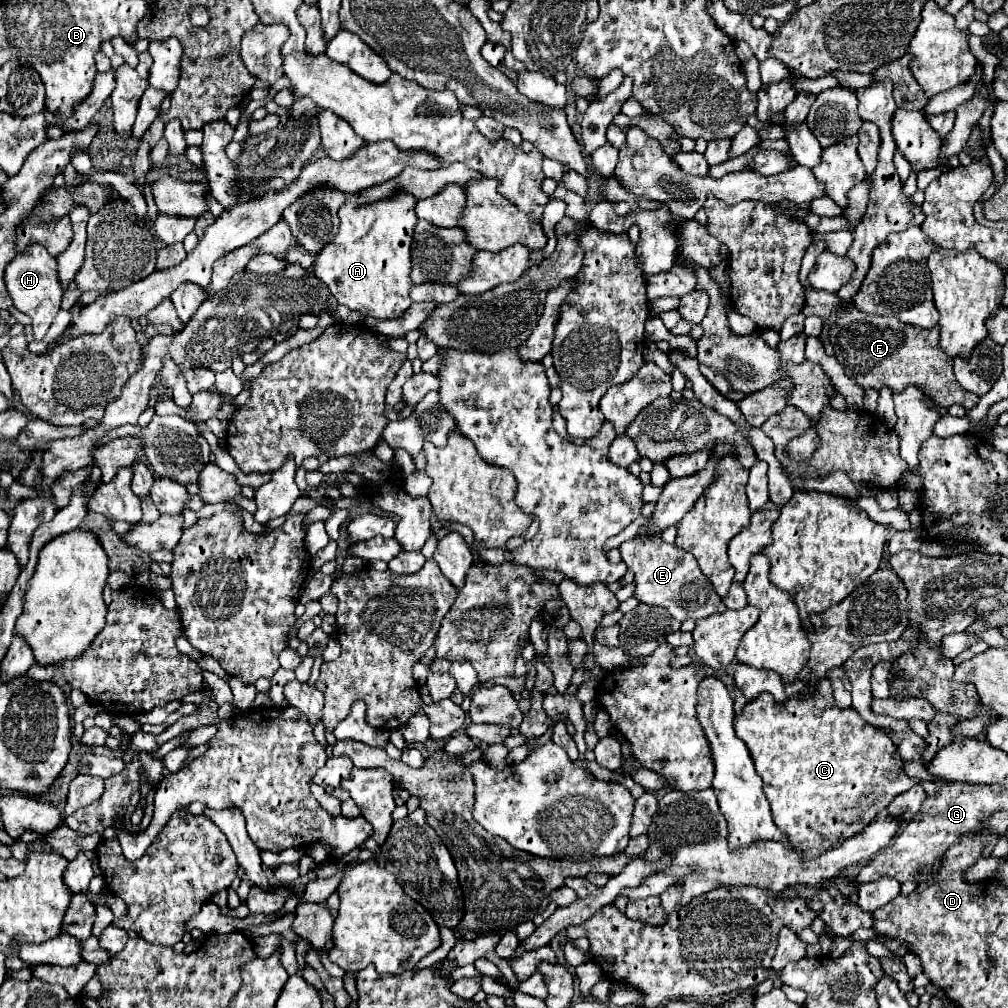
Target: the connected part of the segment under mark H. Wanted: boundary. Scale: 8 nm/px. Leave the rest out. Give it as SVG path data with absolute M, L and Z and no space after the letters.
M31 244L31 248L27 248L25 256L15 256L7 268L5 268L5 286L7 292L13 300L13 306L31 316L31 326L33 326L33 338L41 340L51 322L55 320L57 312L61 310L61 296L63 290L59 288L59 278L57 278L57 260L53 256L49 256L49 252L45 248L39 248L39 244Z

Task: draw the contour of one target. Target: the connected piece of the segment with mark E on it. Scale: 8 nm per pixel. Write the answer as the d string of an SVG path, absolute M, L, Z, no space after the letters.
M661 536L649 538L641 542L639 538L631 538L621 544L621 556L629 570L635 572L635 596L643 604L651 606L663 606L675 616L677 620L699 620L707 618L711 614L727 610L723 600L717 596L717 592L711 588L711 582L703 576L699 570L699 564L689 552L683 552L681 548L675 548L673 544L661 542Z

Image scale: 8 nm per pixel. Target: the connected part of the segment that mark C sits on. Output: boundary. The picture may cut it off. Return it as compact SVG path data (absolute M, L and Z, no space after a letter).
M827 678L819 680L819 684L815 686L813 696L803 696L803 700L787 700L787 702L779 704L779 702L773 700L771 694L763 692L761 696L757 696L755 700L751 700L751 702L745 704L745 708L741 710L741 714L733 720L733 728L735 728L735 734L747 744L749 754L751 754L751 758L753 758L753 762L755 762L755 770L757 770L757 774L763 778L763 792L765 792L769 804L771 804L775 824L785 832L787 842L791 844L791 848L801 854L801 860L813 860L813 858L817 858L819 854L823 854L823 852L827 852L827 850L839 846L839 844L845 842L847 838L859 834L865 826L869 826L869 824L875 820L875 816L877 816L881 810L885 810L885 808L891 804L891 800L893 800L897 794L903 794L903 792L907 792L911 786L921 784L919 778L909 777L903 772L903 760L901 760L901 756L899 756L899 752L897 752L897 748L895 748L895 744L891 742L891 738L889 738L887 732L883 732L883 730L879 730L879 728L873 728L873 726L869 726L867 722L863 722L861 716L859 716L853 708L845 708L845 710L843 710L843 708L835 708L835 702L831 700L831 682L829 682Z

